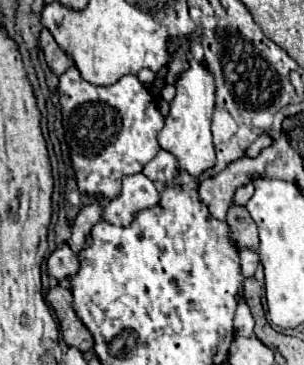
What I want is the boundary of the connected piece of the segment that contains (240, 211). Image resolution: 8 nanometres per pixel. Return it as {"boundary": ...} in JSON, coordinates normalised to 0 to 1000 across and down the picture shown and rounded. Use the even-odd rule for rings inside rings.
{"boundary":[[[760,562],[747,584],[747,616],[760,622],[760,660],[786,682],[826,682],[839,688],[852,677],[852,649],[845,649],[845,616],[819,595],[806,567]]]}

